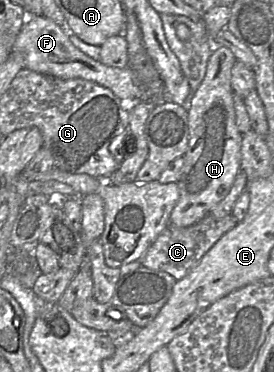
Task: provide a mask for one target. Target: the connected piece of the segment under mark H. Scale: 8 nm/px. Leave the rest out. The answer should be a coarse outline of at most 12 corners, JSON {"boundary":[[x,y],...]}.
{"boundary":[[213,46],[188,108],[189,142],[168,227],[229,193],[252,130],[231,85],[237,59]]}

